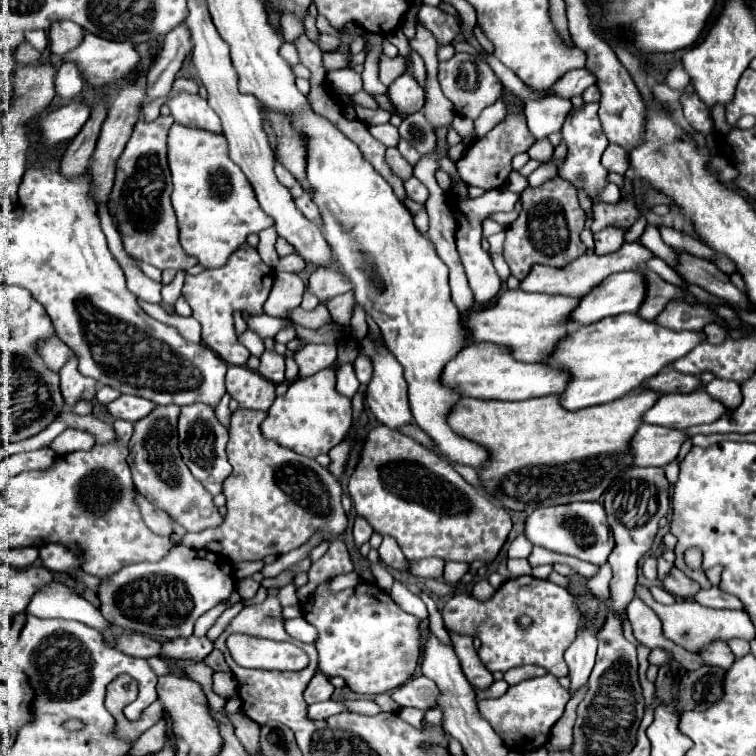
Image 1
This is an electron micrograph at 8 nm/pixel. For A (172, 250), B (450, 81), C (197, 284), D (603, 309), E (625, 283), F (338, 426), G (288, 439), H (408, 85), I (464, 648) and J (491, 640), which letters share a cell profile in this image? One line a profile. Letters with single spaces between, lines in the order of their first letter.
A
B
C
D E
F G
H
I
J

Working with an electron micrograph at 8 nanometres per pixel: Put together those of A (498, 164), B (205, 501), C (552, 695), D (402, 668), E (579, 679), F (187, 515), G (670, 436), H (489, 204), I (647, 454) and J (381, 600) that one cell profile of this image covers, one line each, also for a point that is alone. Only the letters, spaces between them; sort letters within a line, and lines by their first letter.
A
B F
C
D J
E
G I
H

